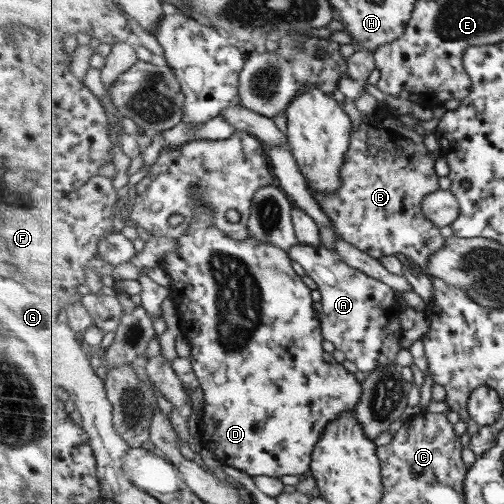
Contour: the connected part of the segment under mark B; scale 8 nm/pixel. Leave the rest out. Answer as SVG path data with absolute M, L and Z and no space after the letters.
M388 108L368 115L361 113L362 123L352 130L352 144L345 164L341 167L344 182L340 184L339 192L319 196L312 193L312 196L327 212L329 220L333 220L335 232L343 240L378 259L381 256L404 254L426 271L432 255L437 254L448 243L441 234L441 227L429 220L421 208L426 197L442 190L440 177L435 172L435 158L425 146L425 135L421 136L411 126L399 126L398 117L397 111Z

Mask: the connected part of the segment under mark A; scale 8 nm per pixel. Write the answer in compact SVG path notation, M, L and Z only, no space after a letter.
M299 242L289 250L289 256L305 270L321 292L320 319L324 338L341 350L363 374L395 364L404 332L401 326L403 306L395 297L395 289L353 268L338 252L325 246L309 246Z

